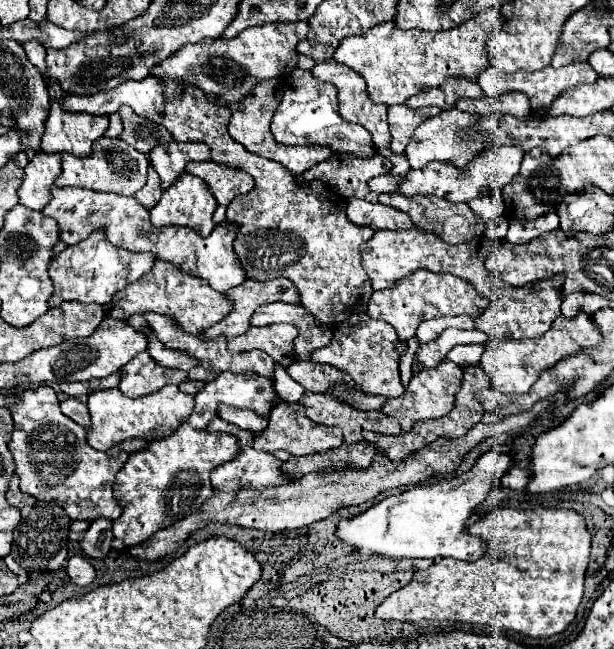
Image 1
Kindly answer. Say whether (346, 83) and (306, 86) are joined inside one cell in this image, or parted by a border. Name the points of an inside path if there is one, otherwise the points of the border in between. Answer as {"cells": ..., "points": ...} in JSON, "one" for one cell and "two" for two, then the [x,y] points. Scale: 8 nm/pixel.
{"cells":"two","points":[[311,71],[312,76],[316,80],[333,84],[337,88],[337,103],[344,120],[352,124],[364,126],[372,135],[372,140],[378,152]]}

